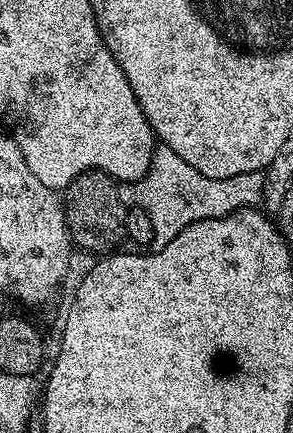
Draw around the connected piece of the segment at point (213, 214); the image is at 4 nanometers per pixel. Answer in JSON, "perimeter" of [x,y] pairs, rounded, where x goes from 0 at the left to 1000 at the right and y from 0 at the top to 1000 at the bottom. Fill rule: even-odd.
{"perimeter":[[[543,333],[522,351],[522,370],[502,404],[464,420],[416,423],[406,430],[406,443],[413,467],[437,485],[478,485],[495,490],[495,499],[509,499],[509,508],[522,508],[522,536],[529,538],[522,568],[529,577],[546,577],[563,573],[563,564],[577,564],[577,554],[590,554],[590,545],[604,545],[631,527],[645,527],[645,517],[672,508],[765,503],[812,485],[881,478],[894,469],[904,434],[898,406],[898,393],[867,393],[863,397],[823,397],[823,406],[717,411],[672,397],[659,379],[631,379],[631,370],[597,358],[584,342]],[[577,393],[584,402],[570,402]],[[590,402],[631,402],[631,411],[638,402],[666,402],[645,411],[686,409],[686,416],[652,416],[652,420],[693,420],[693,425],[652,425],[645,434],[645,425],[618,425],[645,416],[618,416],[611,406],[590,406]],[[775,448],[788,457],[754,457]]]}

